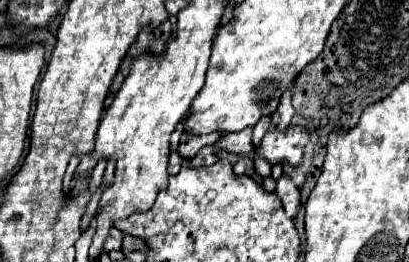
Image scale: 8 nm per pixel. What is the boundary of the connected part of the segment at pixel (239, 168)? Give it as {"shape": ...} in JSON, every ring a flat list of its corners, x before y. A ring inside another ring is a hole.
{"shape":[[238,158,238,162,233,166,233,171,235,174,246,174,246,176,252,176,252,174,254,174,253,160,248,160,248,158]]}

